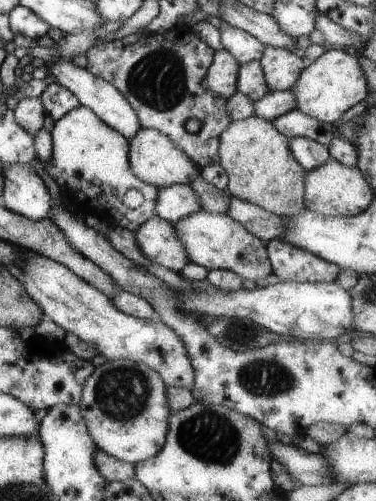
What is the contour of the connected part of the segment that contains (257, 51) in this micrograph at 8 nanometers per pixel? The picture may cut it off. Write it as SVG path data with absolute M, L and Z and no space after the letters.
M210 18L207 22L219 29L223 48L229 51L240 65L261 59L266 46L259 39L255 39L249 33L232 27L220 19Z

